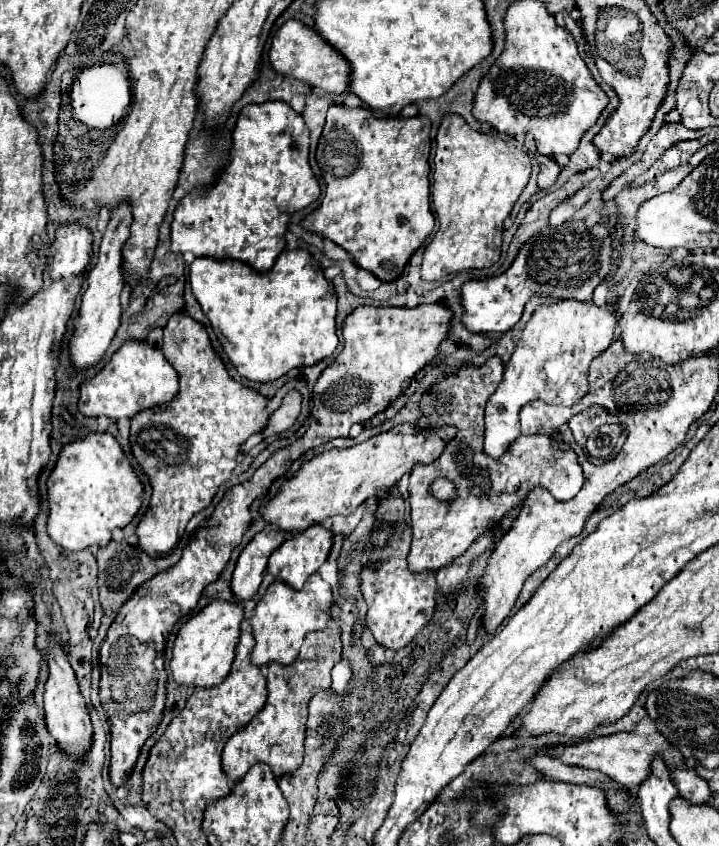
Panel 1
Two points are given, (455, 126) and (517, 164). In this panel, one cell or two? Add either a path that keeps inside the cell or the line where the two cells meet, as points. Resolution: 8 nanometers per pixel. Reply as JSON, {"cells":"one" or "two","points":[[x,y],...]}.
{"cells":"one","points":[[480,151],[512,172]]}

